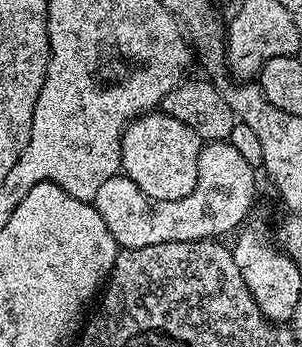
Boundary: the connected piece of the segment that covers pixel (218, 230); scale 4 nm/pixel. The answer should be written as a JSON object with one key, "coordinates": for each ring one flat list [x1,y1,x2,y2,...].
{"coordinates":[[212,140,204,144,198,158,197,185,188,197,179,201,157,201,146,196,130,178,118,175,97,189,93,202,120,248,217,239,229,232,232,234,248,220,257,191,255,175,255,168,229,141]]}

